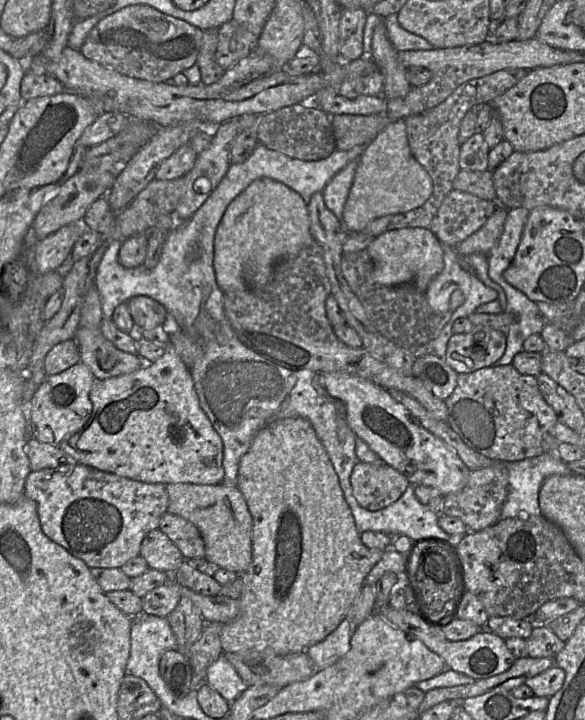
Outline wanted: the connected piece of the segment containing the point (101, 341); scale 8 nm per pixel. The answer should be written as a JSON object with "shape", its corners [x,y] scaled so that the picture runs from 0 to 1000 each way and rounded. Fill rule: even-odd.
{"shape":[[[159,394],[147,407],[138,431],[137,444],[128,461],[126,472],[137,489],[137,503],[156,515],[161,526],[179,528],[207,522],[236,514],[244,501],[236,493],[210,489],[178,468],[173,461],[173,449],[178,443],[173,418],[166,400]]]}

